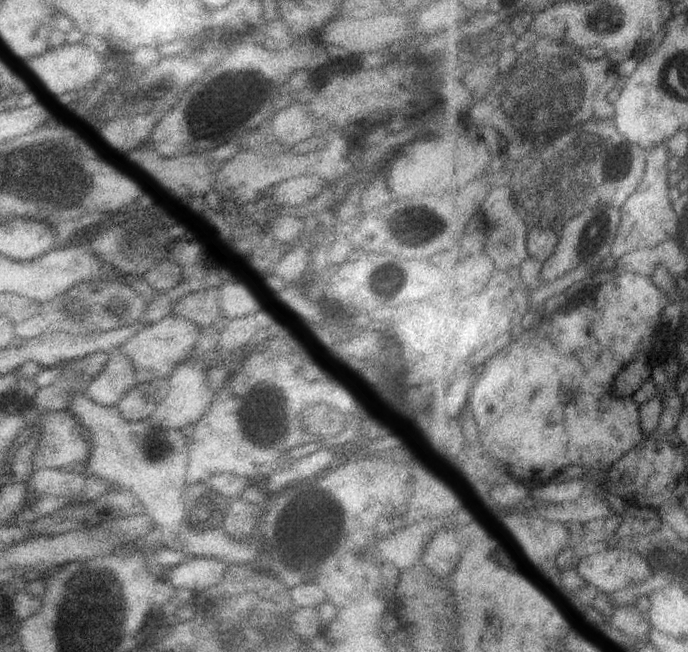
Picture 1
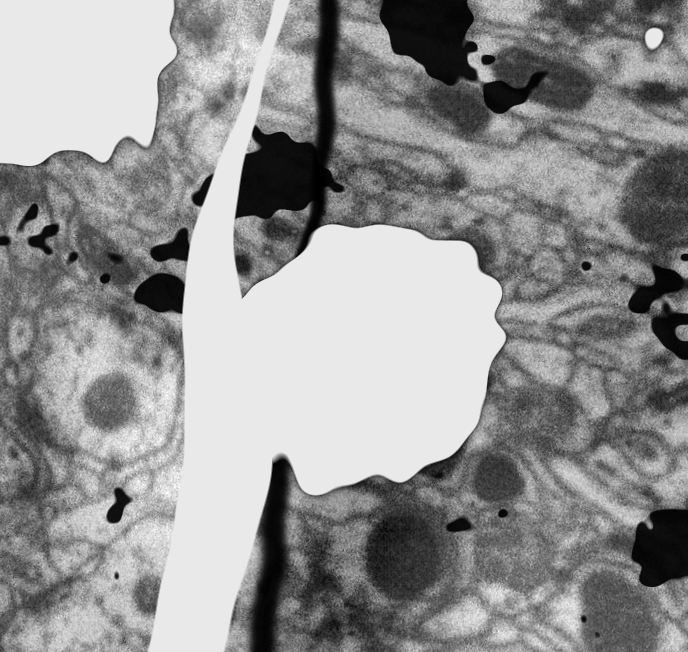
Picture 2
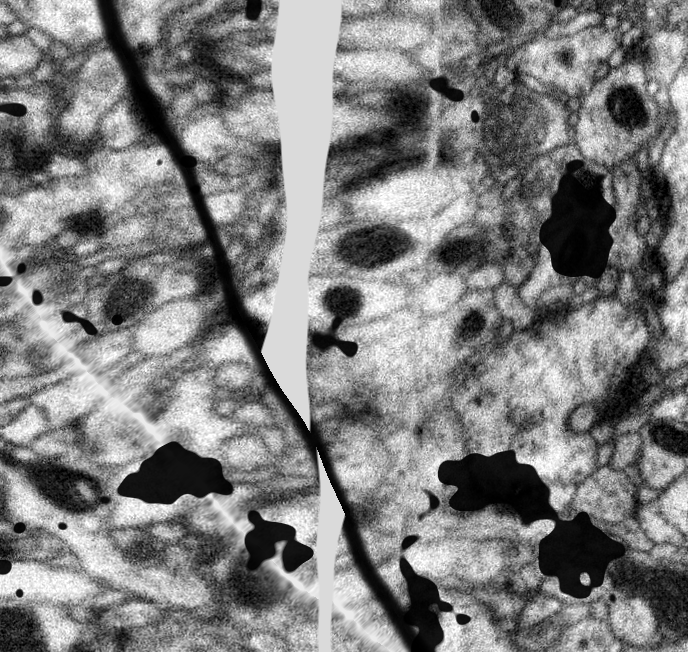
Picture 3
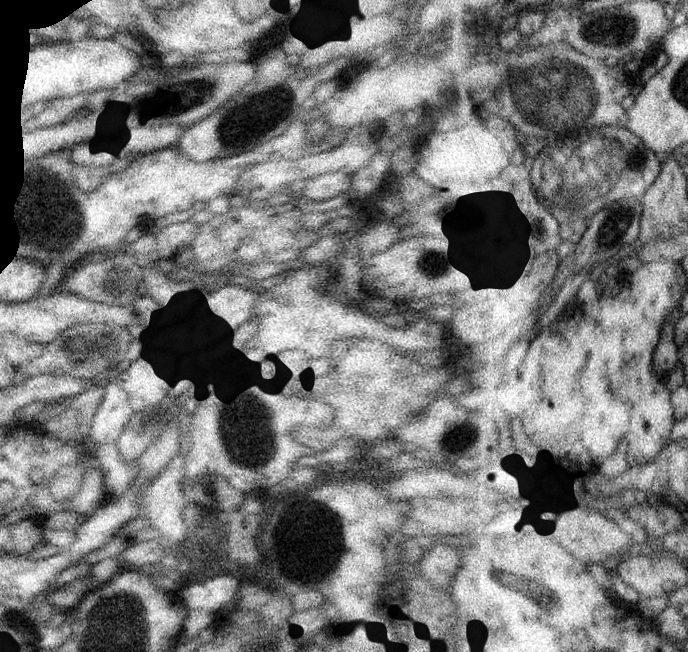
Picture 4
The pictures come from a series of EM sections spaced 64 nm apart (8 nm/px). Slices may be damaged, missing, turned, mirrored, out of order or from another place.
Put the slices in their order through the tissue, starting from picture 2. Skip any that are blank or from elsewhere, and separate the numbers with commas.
2, 4, 1, 3

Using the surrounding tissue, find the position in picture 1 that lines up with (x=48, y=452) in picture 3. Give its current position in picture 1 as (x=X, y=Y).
(x=133, y=406)

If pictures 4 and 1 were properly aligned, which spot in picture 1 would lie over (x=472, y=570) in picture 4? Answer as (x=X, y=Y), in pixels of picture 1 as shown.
(x=471, y=558)

